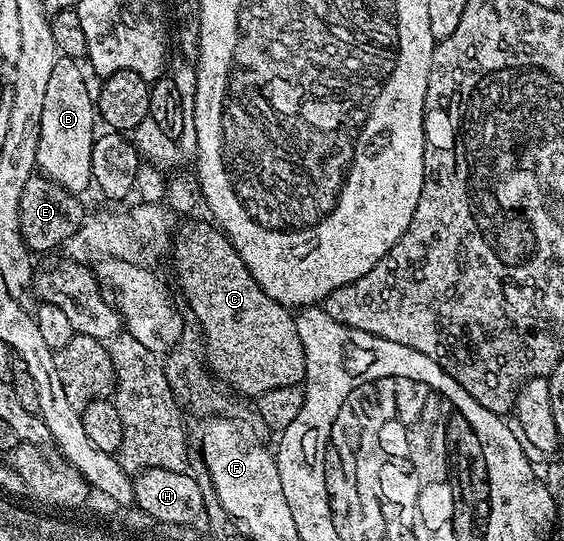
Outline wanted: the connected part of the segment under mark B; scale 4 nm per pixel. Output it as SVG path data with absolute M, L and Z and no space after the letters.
M59 56L56 66L52 67L37 141L37 168L75 195L83 194L93 182L92 147L96 136L94 125L98 123L96 101L79 65L73 57Z

